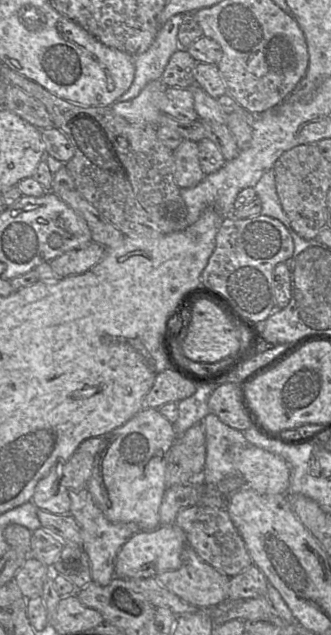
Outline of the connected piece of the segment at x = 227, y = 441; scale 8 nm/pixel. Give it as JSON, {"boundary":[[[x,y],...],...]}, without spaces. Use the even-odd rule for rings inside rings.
{"boundary":[[[209,413],[203,419],[206,437],[206,463],[202,482],[216,485],[229,476],[236,476],[240,454],[250,445],[244,432],[223,423]]]}

